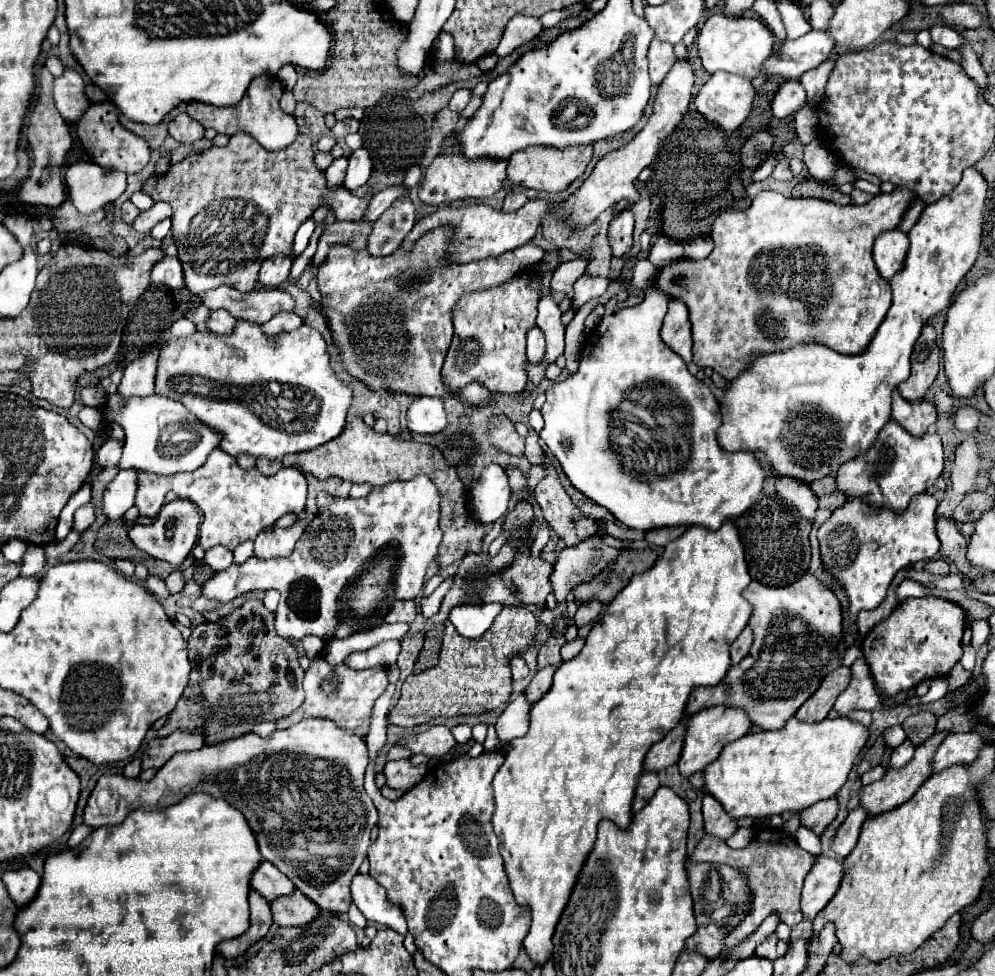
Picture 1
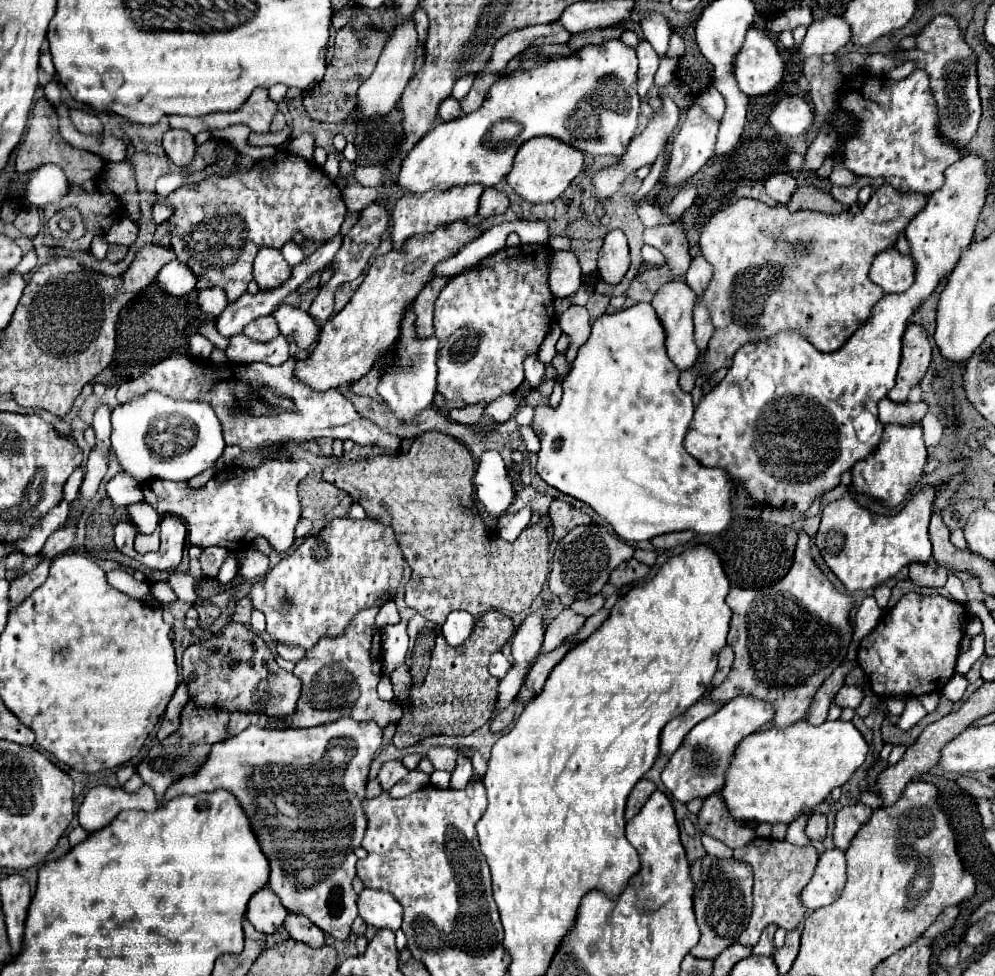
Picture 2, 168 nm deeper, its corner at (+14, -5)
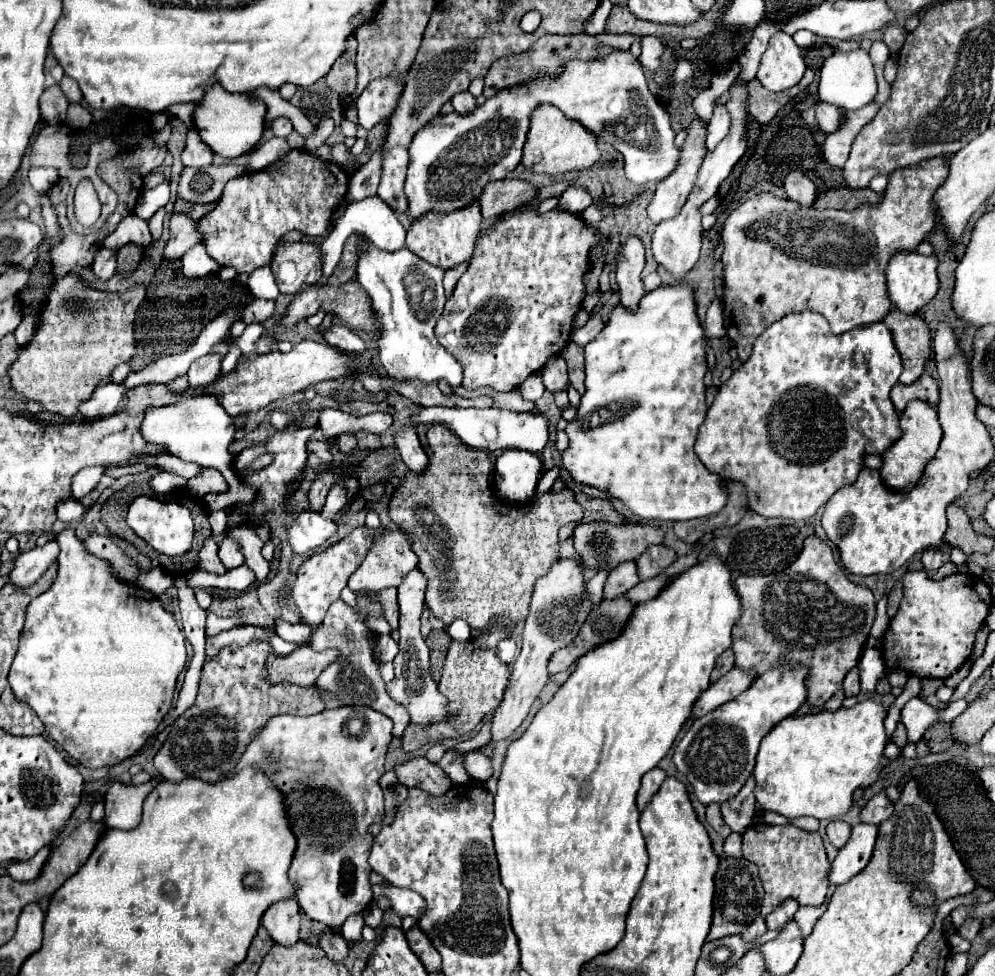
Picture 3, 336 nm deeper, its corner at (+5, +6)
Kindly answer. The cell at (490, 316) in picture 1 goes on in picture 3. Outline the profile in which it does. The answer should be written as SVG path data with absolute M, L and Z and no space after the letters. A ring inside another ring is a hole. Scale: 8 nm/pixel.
M535 206L515 210L489 226L489 232L479 238L475 256L435 326L437 340L463 366L463 388L477 390L491 386L497 392L511 392L527 376L539 372L549 358L559 356L567 348L575 316L585 298L583 276L589 270L589 250L595 244L599 244L597 230L581 214L559 208L545 214L539 214Z

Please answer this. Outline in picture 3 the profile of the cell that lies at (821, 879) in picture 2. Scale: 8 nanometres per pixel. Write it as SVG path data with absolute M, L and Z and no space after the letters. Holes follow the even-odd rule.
M857 824L853 826L849 844L845 848L839 850L837 858L831 864L831 872L829 872L829 882L833 886L845 884L847 880L851 880L853 876L857 876L869 862L871 854L873 854L873 846L877 840L877 824Z

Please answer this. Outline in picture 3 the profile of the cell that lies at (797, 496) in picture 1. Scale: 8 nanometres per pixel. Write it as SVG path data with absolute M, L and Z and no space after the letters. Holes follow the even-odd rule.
M809 536L803 542L799 558L781 574L757 574L757 576L739 576L733 582L741 598L741 618L733 626L733 652L735 664L745 670L755 670L763 674L779 662L805 664L811 668L809 674L809 700L811 706L823 706L841 686L845 674L857 666L863 652L863 644L869 636L869 630L875 620L875 598L867 586L857 586L849 582L843 570L837 566L831 548L817 536Z

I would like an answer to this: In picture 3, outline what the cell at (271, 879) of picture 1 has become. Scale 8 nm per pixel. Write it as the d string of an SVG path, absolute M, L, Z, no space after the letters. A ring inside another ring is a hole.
M283 900L267 908L263 928L269 932L273 942L281 946L293 946L299 940L299 904L297 900Z

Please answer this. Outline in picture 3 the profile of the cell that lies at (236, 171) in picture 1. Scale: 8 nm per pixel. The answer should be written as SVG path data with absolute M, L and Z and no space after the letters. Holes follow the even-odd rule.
M291 150L291 154L285 160L279 160L269 168L261 172L249 172L231 180L225 186L217 208L199 220L199 228L201 232L205 232L203 242L207 246L209 256L221 266L233 266L237 274L243 274L243 272L251 274L255 268L269 266L273 260L275 246L285 232L299 230L301 234L309 234L309 236L325 234L325 230L331 226L333 212L345 198L347 182L349 182L349 176L341 166L321 164L305 150Z

